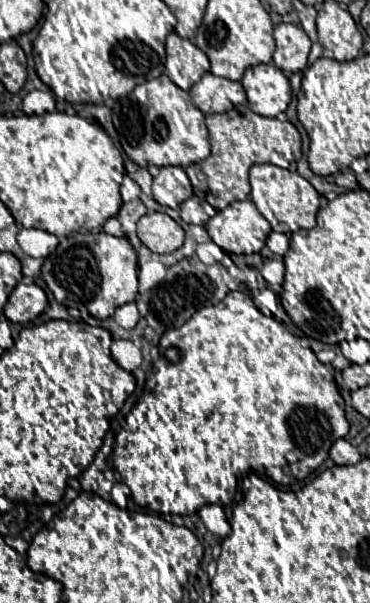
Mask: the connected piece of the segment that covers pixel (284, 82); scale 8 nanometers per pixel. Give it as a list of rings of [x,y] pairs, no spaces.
[[[273,63],[249,67],[241,79],[249,107],[263,117],[277,117],[291,101],[291,85],[285,73]]]

